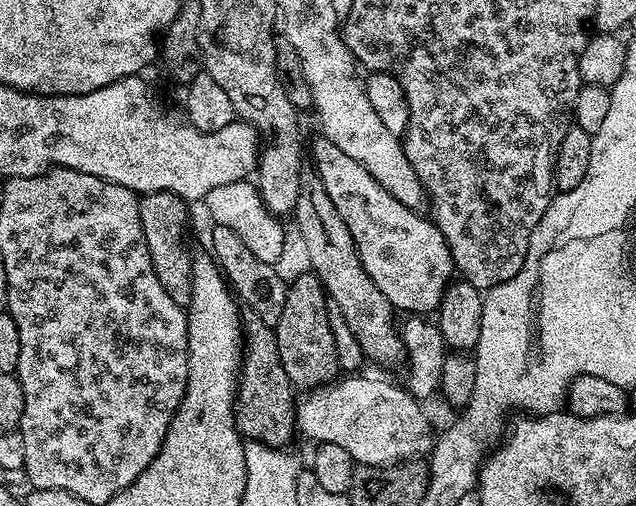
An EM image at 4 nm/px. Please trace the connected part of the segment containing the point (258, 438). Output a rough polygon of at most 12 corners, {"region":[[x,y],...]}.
{"region":[[243,314],[233,419],[242,439],[285,448],[295,388],[277,331]]}

